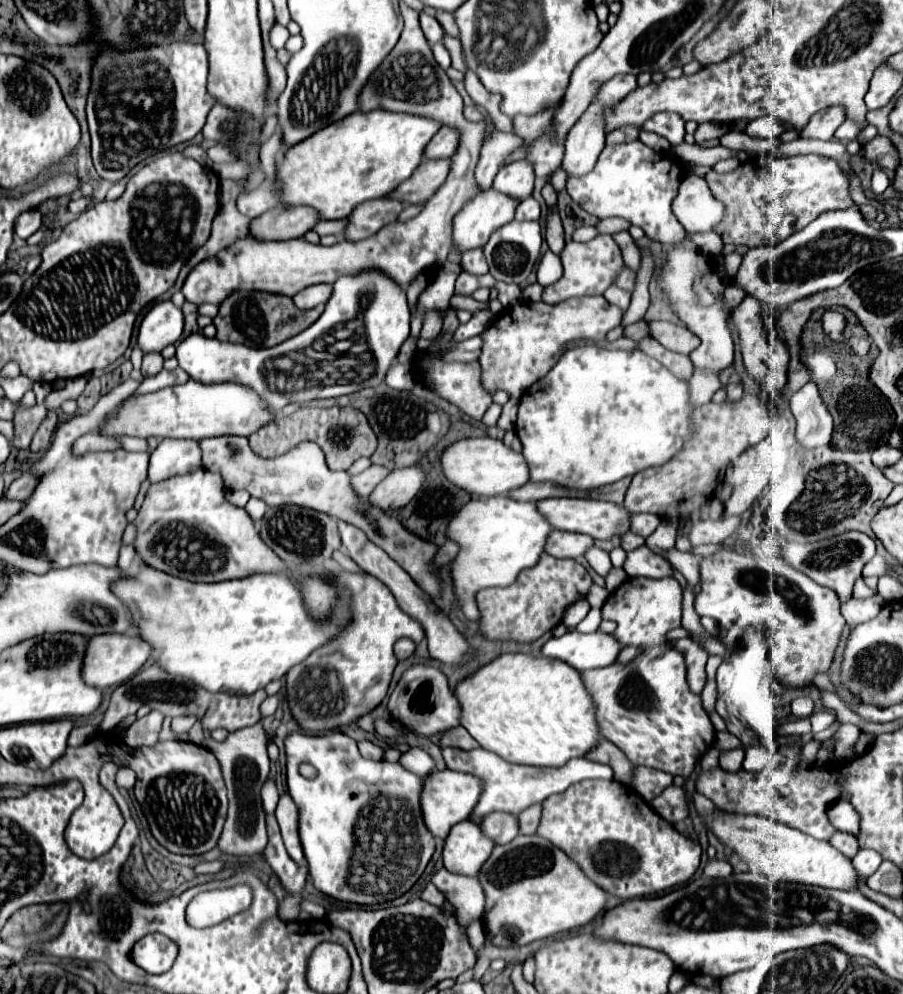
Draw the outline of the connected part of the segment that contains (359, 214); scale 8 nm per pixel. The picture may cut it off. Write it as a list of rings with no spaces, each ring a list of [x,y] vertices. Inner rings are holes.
[[[394,198],[384,200],[368,200],[368,204],[360,204],[356,212],[350,216],[350,224],[344,230],[344,238],[348,240],[364,240],[374,236],[382,226],[394,222],[402,212],[404,204]]]

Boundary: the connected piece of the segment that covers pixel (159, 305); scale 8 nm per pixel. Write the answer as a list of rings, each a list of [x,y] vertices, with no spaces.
[[[172,300],[156,302],[140,324],[138,346],[142,352],[162,352],[168,344],[176,344],[184,330],[184,314]]]

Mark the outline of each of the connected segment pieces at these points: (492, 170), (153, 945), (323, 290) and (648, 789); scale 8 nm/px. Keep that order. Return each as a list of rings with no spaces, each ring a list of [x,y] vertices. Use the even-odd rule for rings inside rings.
[[[496,130],[492,140],[488,140],[488,144],[482,146],[480,160],[476,166],[476,184],[480,186],[482,192],[486,192],[492,186],[496,172],[500,170],[504,160],[510,156],[510,152],[514,152],[522,146],[520,140],[522,140],[520,136],[504,134],[504,132]]]
[[[148,934],[134,944],[132,960],[148,974],[168,972],[178,956],[178,944],[164,934]]]
[[[318,284],[318,286],[312,286],[312,288],[304,288],[304,292],[298,292],[294,296],[296,300],[296,306],[302,308],[302,310],[308,310],[308,308],[316,308],[318,304],[326,304],[332,296],[332,286],[330,284]]]
[[[638,766],[636,768],[636,778],[634,778],[634,790],[646,802],[652,802],[664,788],[668,788],[672,784],[672,780],[674,780],[674,776],[668,774],[668,772]]]

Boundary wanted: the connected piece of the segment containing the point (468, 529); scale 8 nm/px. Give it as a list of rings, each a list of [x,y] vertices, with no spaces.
[[[490,496],[470,500],[452,524],[448,524],[448,538],[460,544],[460,552],[452,564],[456,594],[468,620],[478,622],[480,612],[474,604],[476,592],[490,586],[508,586],[518,572],[538,564],[544,554],[544,544],[554,526],[538,512],[536,502],[520,502],[510,496]]]

